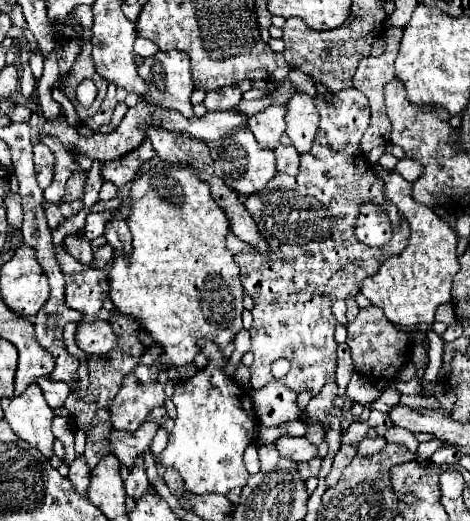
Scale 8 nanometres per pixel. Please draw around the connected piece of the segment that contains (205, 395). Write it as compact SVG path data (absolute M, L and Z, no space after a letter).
M203 340L203 354L209 356L209 366L199 370L193 378L187 378L187 380L181 380L175 384L175 392L173 392L173 402L177 406L177 418L175 418L175 426L173 430L169 432L169 442L167 442L167 448L157 456L157 462L163 464L165 468L175 468L187 490L193 492L193 494L209 494L209 492L217 492L217 494L223 494L227 496L233 504L239 502L239 496L241 496L241 490L243 486L247 484L247 470L243 466L243 454L247 450L249 444L255 442L257 438L257 430L255 426L259 424L257 416L255 416L255 410L251 406L251 396L247 396L239 384L235 384L235 380L227 378L221 370L223 370L223 364L227 364L229 360L223 358L221 350L213 344L213 342L207 342Z

